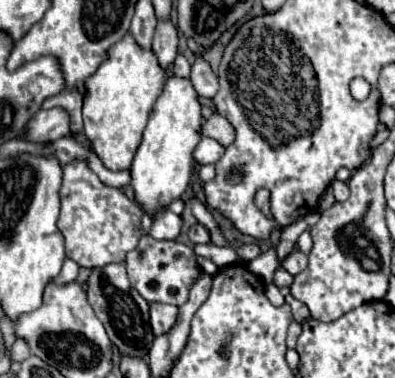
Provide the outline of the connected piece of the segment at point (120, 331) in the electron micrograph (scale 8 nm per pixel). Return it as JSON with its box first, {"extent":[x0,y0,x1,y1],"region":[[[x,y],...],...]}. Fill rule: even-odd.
{"extent":[87,263,155,359],"region":[[[109,263],[105,267],[93,269],[87,287],[87,299],[95,315],[105,325],[111,343],[121,351],[121,355],[139,355],[141,359],[147,359],[147,351],[155,337],[149,327],[149,303],[139,293],[131,293],[125,265]]]}

